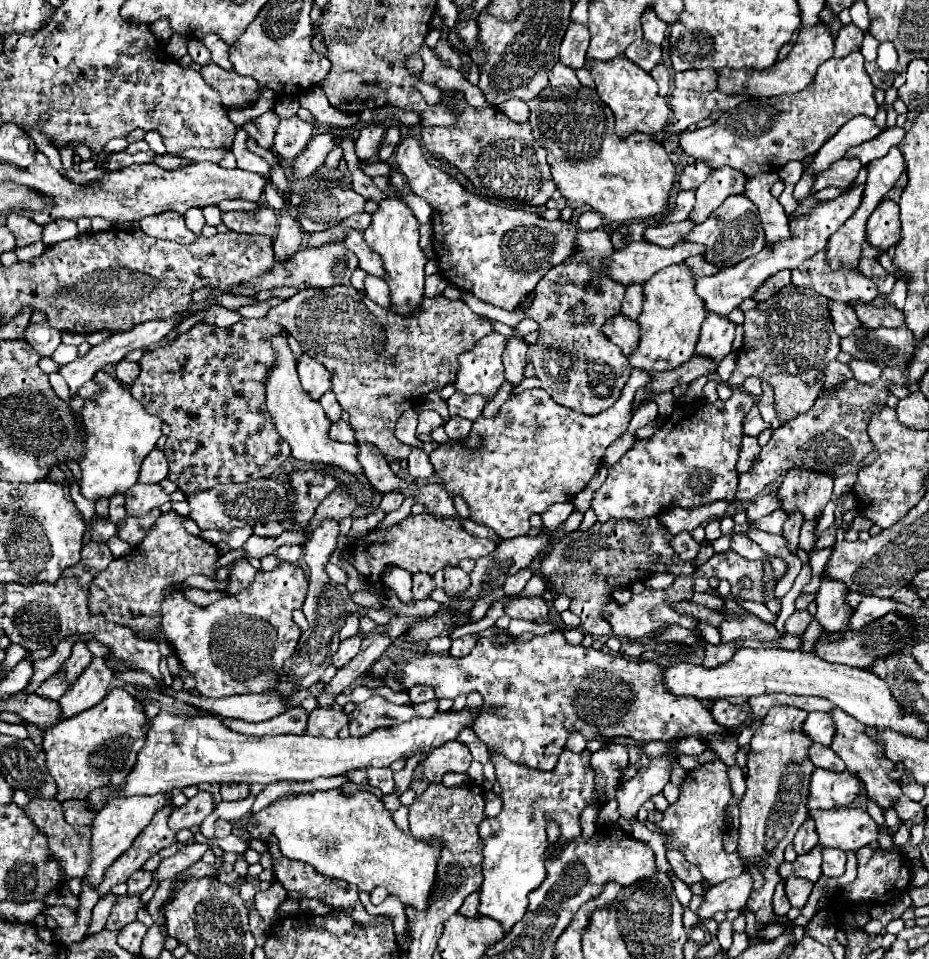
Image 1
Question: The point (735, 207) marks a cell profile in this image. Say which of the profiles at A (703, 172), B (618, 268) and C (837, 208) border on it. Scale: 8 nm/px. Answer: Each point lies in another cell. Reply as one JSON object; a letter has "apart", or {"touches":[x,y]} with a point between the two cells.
{"A":"apart","B":{"touches":[697,243]},"C":{"touches":[744,259]}}

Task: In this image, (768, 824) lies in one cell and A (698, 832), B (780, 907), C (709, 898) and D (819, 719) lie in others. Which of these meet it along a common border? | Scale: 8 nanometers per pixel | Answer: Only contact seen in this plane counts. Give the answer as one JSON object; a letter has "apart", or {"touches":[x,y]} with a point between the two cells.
{"A":{"touches":[741,860]},"B":{"touches":[772,897]},"C":{"touches":[748,897]},"D":{"touches":[802,729]}}

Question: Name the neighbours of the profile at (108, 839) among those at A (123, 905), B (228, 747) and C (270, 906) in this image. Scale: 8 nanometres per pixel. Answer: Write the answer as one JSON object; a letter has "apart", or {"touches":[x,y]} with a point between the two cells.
{"A":"apart","B":{"touches":[131,796]},"C":"apart"}

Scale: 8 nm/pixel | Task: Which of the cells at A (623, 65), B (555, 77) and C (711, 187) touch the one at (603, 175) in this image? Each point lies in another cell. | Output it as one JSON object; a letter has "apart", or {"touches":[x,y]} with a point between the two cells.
{"A":{"touches":[614,119]},"B":{"touches":[565,86]},"C":"apart"}

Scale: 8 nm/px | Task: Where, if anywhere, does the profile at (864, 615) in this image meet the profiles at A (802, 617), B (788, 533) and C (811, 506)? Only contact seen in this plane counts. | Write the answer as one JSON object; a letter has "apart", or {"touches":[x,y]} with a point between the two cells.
{"A":"apart","B":"apart","C":"apart"}

